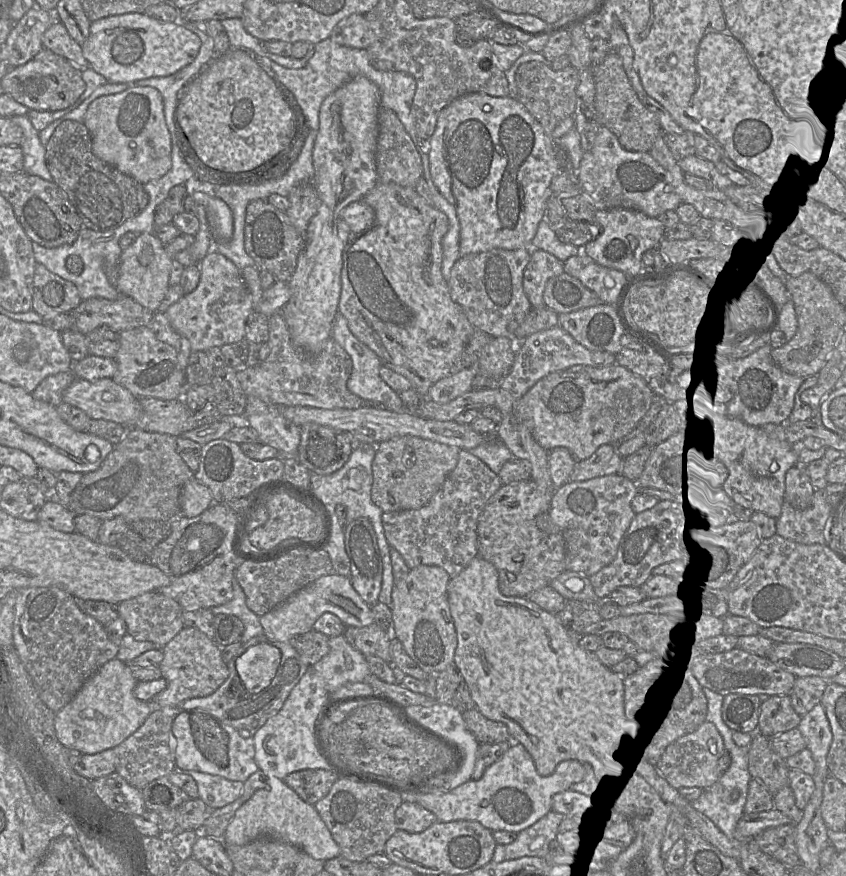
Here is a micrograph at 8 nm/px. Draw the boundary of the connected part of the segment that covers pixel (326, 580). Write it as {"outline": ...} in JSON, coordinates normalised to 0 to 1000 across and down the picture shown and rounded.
{"outline":[[[390,655],[365,666],[331,691],[307,703],[312,726],[320,732],[342,733],[350,725],[370,719],[374,708],[384,699],[397,702],[409,715],[430,716],[442,710],[439,692],[429,686],[410,659]]]}

